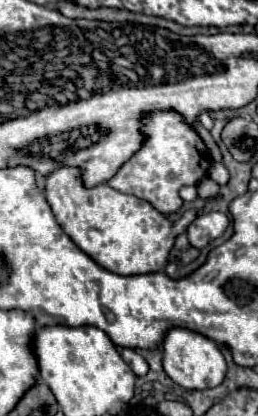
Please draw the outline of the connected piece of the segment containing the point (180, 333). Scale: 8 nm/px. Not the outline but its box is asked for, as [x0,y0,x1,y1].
[164,327,226,389]

